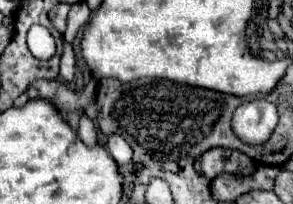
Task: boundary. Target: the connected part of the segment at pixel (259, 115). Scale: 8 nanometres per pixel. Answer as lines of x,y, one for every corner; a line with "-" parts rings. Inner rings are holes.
264,98
240,104
232,116
232,130
244,144
264,144
276,128
276,106

